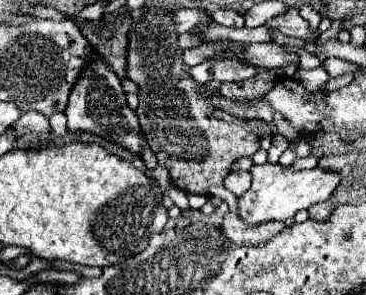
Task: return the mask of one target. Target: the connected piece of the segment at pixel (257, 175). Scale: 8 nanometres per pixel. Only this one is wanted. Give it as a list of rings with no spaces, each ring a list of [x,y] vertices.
[[[280,163],[252,165],[250,175],[252,175],[252,185],[238,199],[238,215],[246,225],[286,221],[294,217],[298,211],[308,209],[320,201],[326,201],[336,189],[336,183],[340,183],[340,177],[332,175],[332,171],[320,171],[318,167],[304,169],[304,171],[290,171],[288,167],[282,167]]]

